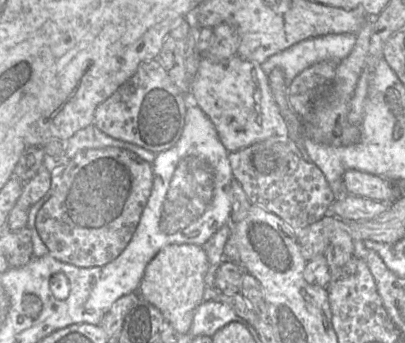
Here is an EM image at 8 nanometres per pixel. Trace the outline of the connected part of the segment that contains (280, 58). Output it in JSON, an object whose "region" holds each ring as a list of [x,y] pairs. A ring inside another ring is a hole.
{"region":[[[354,33],[327,34],[305,39],[288,49],[270,56],[260,66],[269,74],[274,68],[282,70],[286,86],[304,69],[323,61],[339,63],[356,43]]]}

